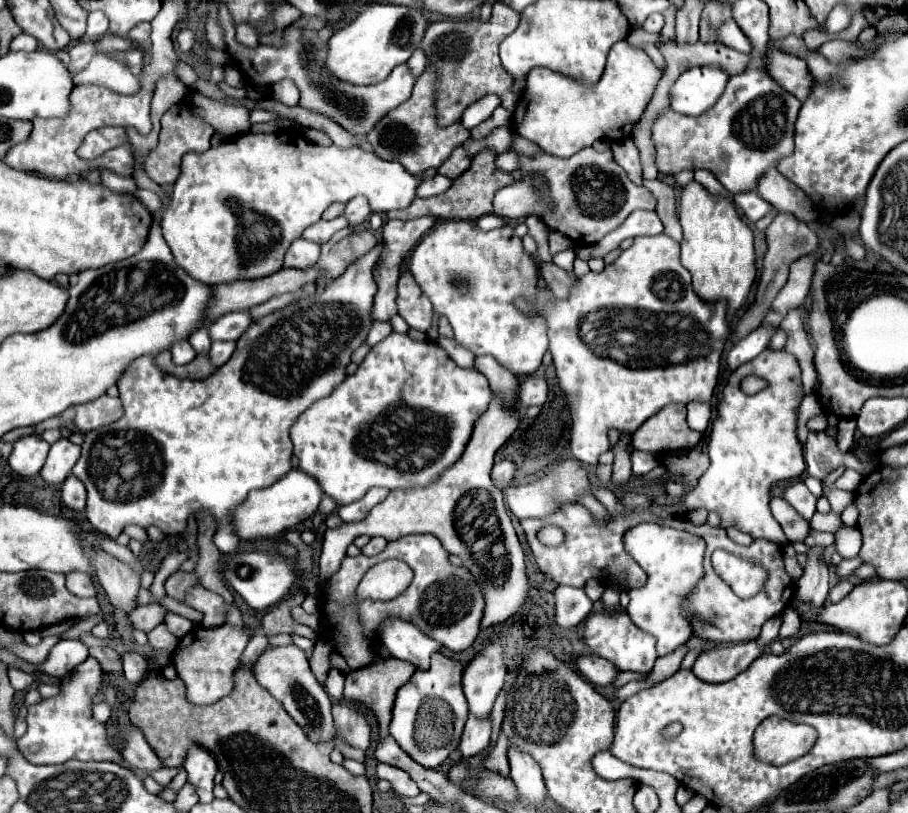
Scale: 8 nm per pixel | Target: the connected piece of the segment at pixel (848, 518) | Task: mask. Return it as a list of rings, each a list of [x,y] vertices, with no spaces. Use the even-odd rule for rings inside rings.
[[[851,501],[851,503],[849,503],[845,509],[843,509],[843,513],[841,513],[841,519],[843,519],[843,523],[845,523],[845,525],[853,527],[853,525],[857,523],[857,517],[859,517],[859,511],[857,511],[855,503]]]

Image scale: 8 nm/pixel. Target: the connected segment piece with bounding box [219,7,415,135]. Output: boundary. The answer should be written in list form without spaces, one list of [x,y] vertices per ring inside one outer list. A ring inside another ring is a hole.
[[[225,7],[219,9],[219,25],[223,29],[223,39],[227,45],[227,51],[231,51],[235,65],[243,71],[247,81],[261,83],[261,85],[271,85],[281,79],[293,79],[295,85],[301,91],[301,101],[299,105],[311,111],[317,111],[321,115],[327,115],[335,123],[339,123],[343,129],[347,129],[353,135],[363,135],[373,129],[373,125],[385,117],[391,109],[401,105],[403,101],[409,99],[411,89],[415,85],[415,77],[411,75],[411,69],[407,63],[397,65],[391,75],[377,85],[367,85],[367,87],[357,87],[351,83],[337,81],[325,71],[325,57],[327,57],[327,41],[333,35],[333,27],[323,27],[321,31],[299,31],[291,29],[285,37],[283,49],[275,47],[243,47],[235,41],[235,25],[229,17],[229,11]]]

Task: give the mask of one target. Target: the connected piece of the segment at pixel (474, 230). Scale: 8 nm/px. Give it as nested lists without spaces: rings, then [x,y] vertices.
[[[441,221],[413,249],[409,271],[421,291],[431,299],[433,311],[449,319],[455,331],[455,341],[459,345],[473,351],[475,355],[493,355],[517,377],[529,377],[539,369],[541,359],[547,351],[545,319],[541,319],[541,315],[525,313],[515,305],[515,299],[519,297],[523,297],[527,303],[533,303],[533,295],[537,295],[539,265],[523,249],[521,239],[515,235],[511,225],[481,231],[471,221]]]

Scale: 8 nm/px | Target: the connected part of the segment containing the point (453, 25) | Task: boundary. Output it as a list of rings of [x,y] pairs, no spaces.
[[[497,1],[487,23],[481,23],[479,19],[437,21],[427,27],[421,47],[427,55],[427,61],[439,69],[437,119],[441,125],[451,125],[459,121],[465,107],[487,93],[499,95],[505,105],[509,105],[509,101],[515,99],[515,93],[511,91],[513,77],[505,73],[499,61],[499,45],[507,35],[511,35],[517,29],[517,23],[519,13],[509,9],[503,1]]]

